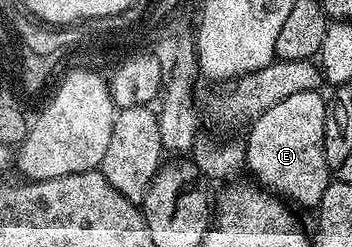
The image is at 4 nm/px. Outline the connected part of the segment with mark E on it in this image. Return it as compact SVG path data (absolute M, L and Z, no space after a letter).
M313 89L297 91L297 95L273 103L269 111L250 122L245 140L245 165L256 177L252 178L280 199L311 207L318 206L321 195L325 195L325 187L333 180L323 150L329 105L326 100L323 102L321 94Z

